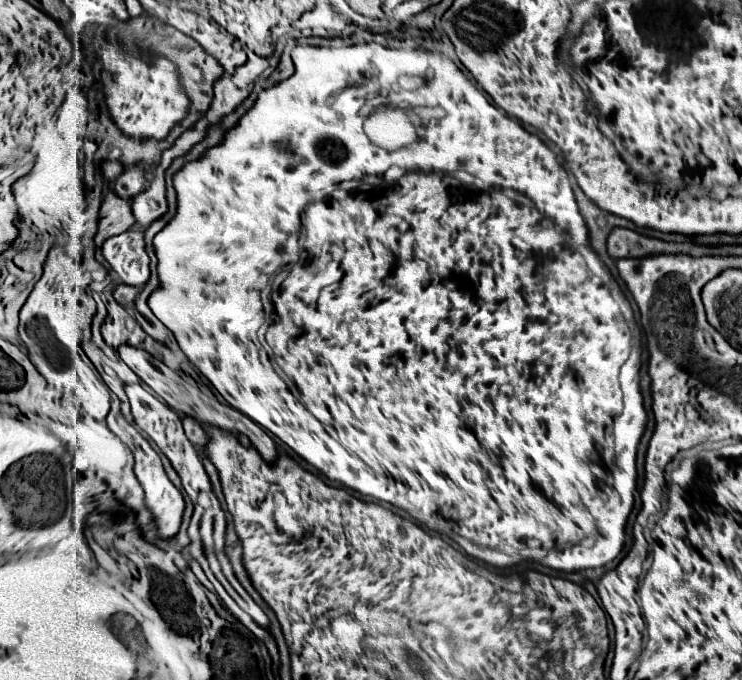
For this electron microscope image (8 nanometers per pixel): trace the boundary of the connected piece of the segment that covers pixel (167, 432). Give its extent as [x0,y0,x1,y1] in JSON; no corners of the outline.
[125,384,211,502]

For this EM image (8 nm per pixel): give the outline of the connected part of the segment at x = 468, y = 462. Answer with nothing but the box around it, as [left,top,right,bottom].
[149,44,647,572]

